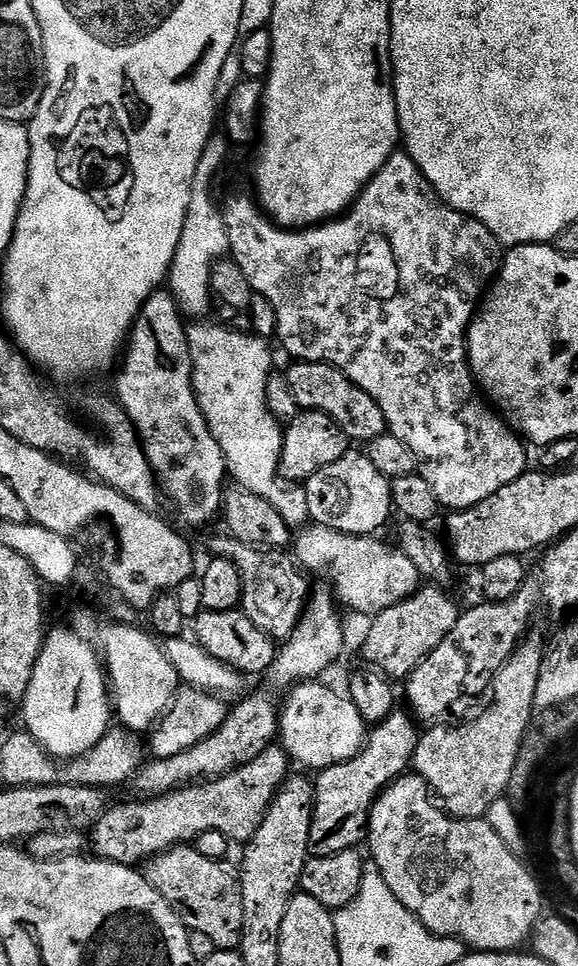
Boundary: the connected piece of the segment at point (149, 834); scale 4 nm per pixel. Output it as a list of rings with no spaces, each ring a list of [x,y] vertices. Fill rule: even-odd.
[[[269,746],[247,764],[214,780],[187,784],[185,788],[175,788],[161,796],[135,798],[125,804],[116,804],[113,808],[112,805],[105,807],[100,819],[90,829],[91,851],[99,859],[115,864],[140,866],[140,863],[143,865],[170,848],[195,841],[197,836],[206,834],[206,830],[226,834],[229,842],[251,840],[258,826],[262,826],[262,818],[276,797],[280,783],[290,775],[289,753],[276,747]]]

